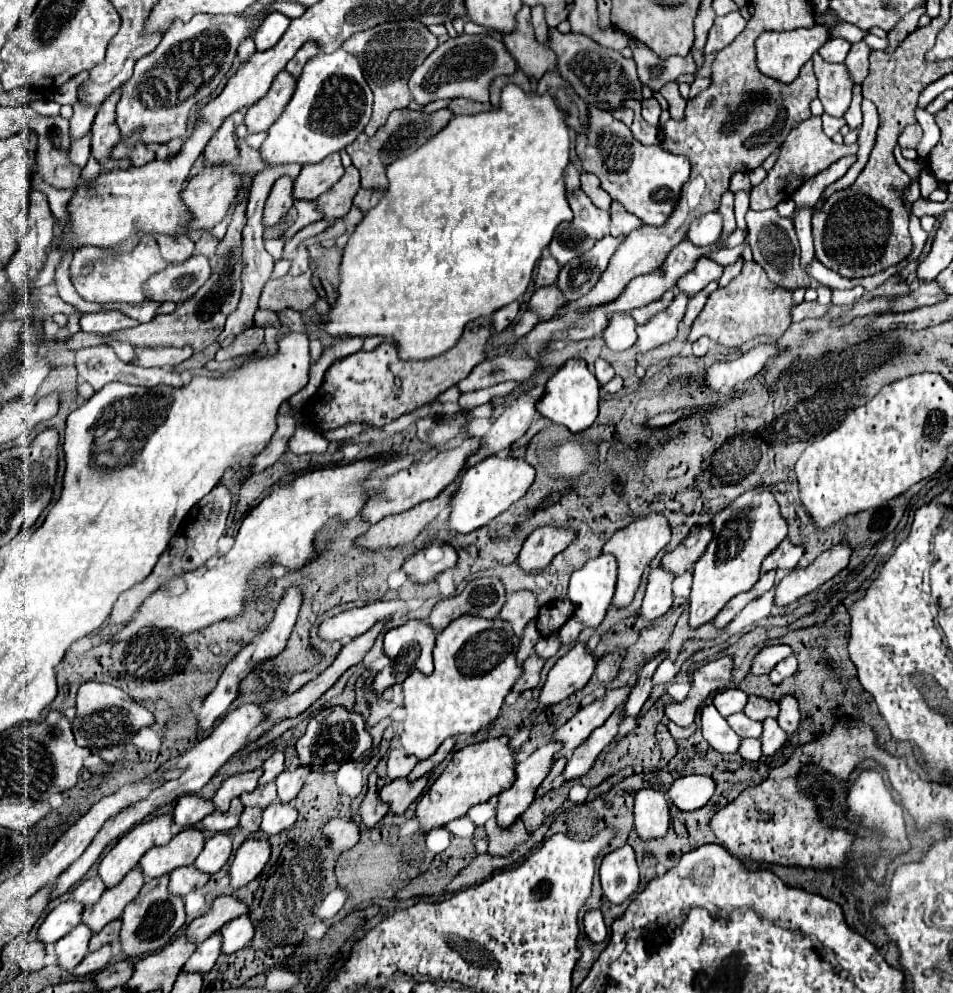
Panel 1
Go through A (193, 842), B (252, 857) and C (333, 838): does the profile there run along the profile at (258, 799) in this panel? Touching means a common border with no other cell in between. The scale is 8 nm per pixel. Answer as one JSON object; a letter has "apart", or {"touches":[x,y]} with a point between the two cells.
{"A":"apart","B":"apart","C":"apart"}

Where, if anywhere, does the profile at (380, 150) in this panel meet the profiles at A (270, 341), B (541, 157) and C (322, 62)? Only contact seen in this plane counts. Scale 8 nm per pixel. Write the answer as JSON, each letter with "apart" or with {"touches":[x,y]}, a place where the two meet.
{"A":"apart","B":{"touches":[411,151]},"C":{"touches":[353,139]}}

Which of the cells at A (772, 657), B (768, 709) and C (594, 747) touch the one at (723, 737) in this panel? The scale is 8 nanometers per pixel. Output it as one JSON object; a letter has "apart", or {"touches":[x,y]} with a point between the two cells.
{"A":"apart","B":"apart","C":"apart"}

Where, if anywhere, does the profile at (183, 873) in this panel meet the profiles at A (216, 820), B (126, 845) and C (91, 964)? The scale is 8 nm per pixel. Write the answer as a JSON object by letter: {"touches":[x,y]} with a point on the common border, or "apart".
{"A":"apart","B":"apart","C":"apart"}

